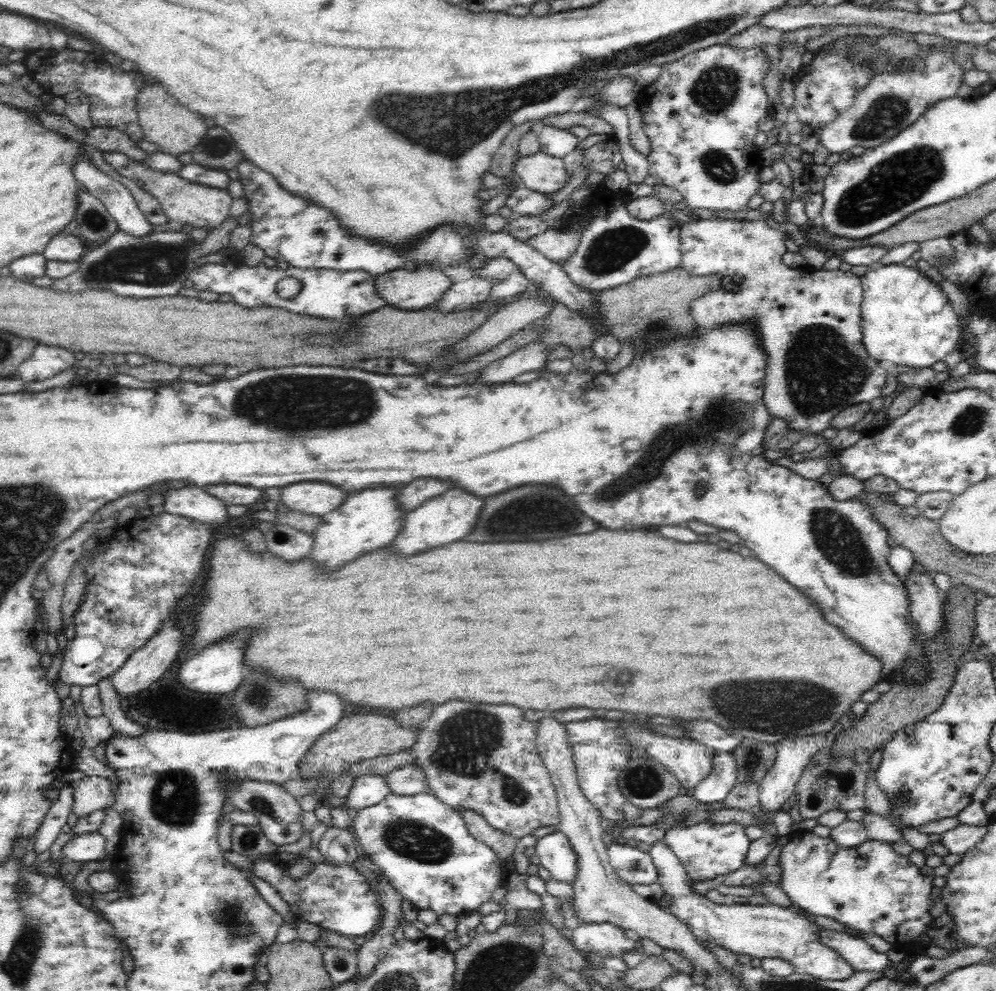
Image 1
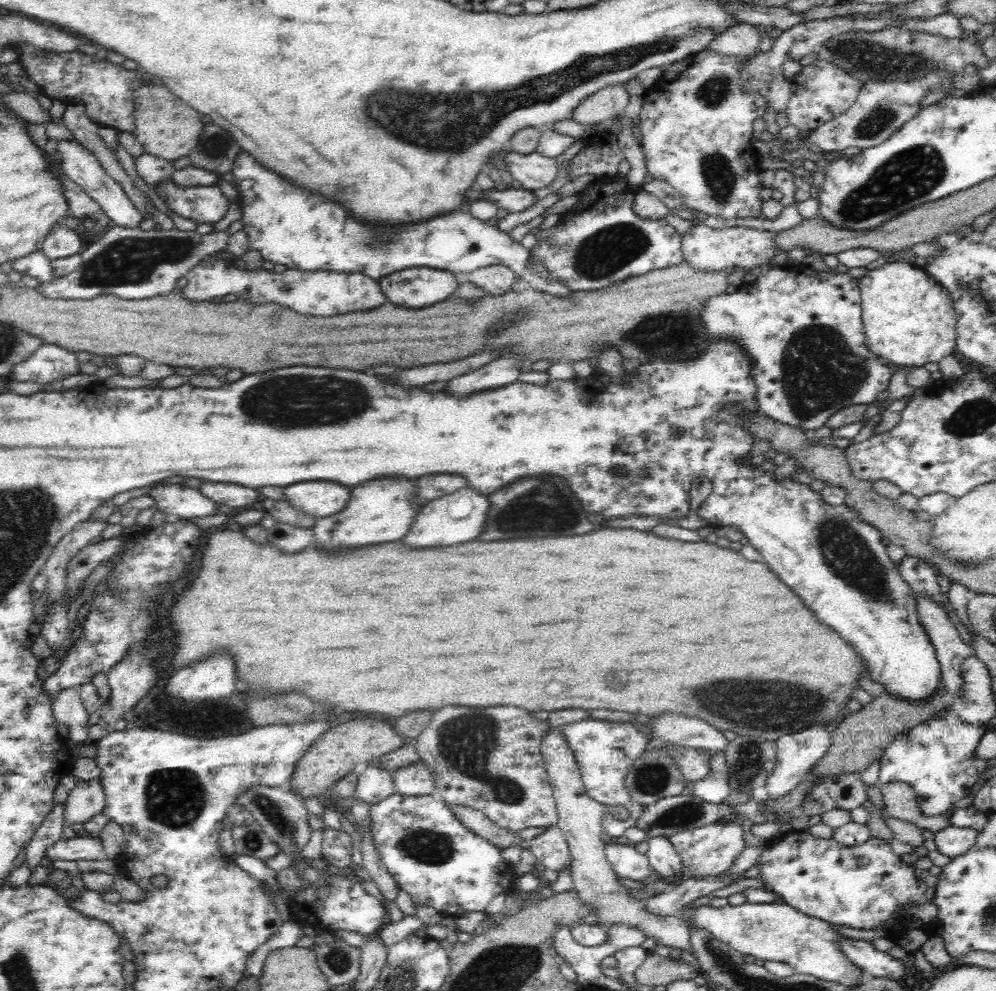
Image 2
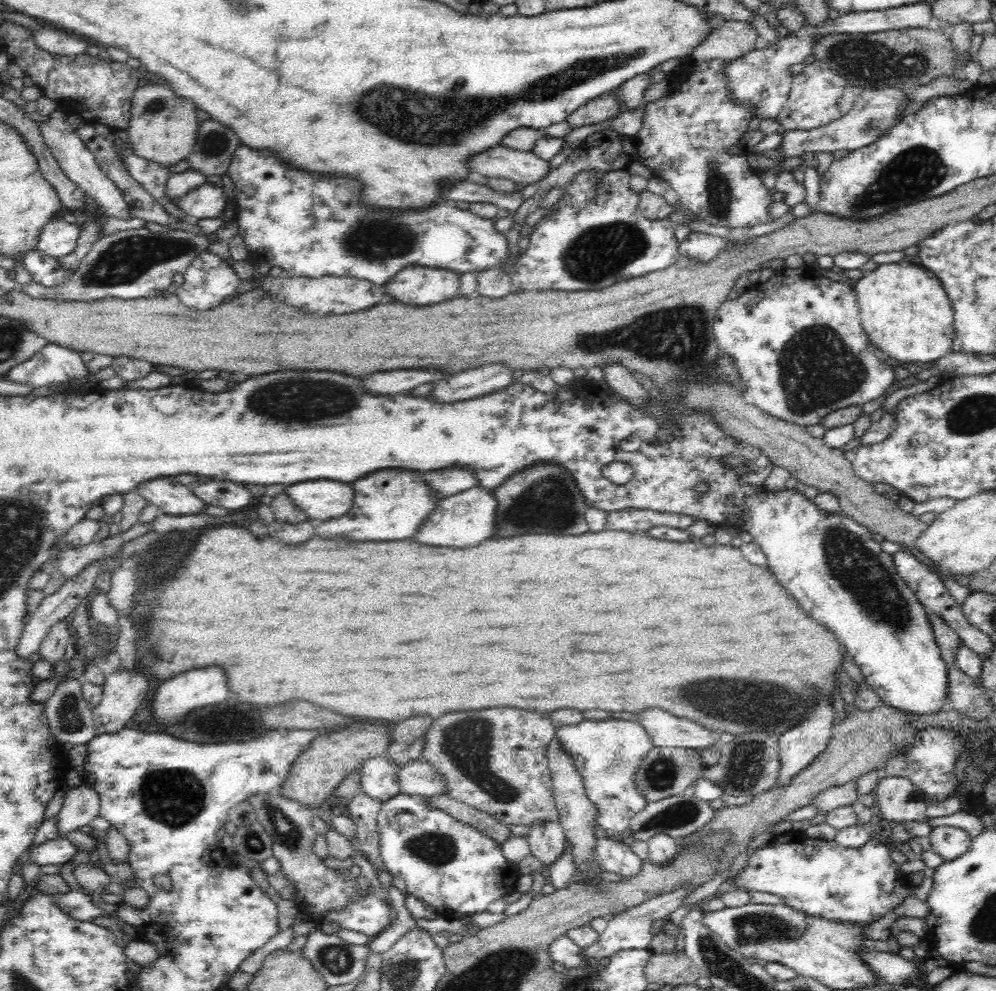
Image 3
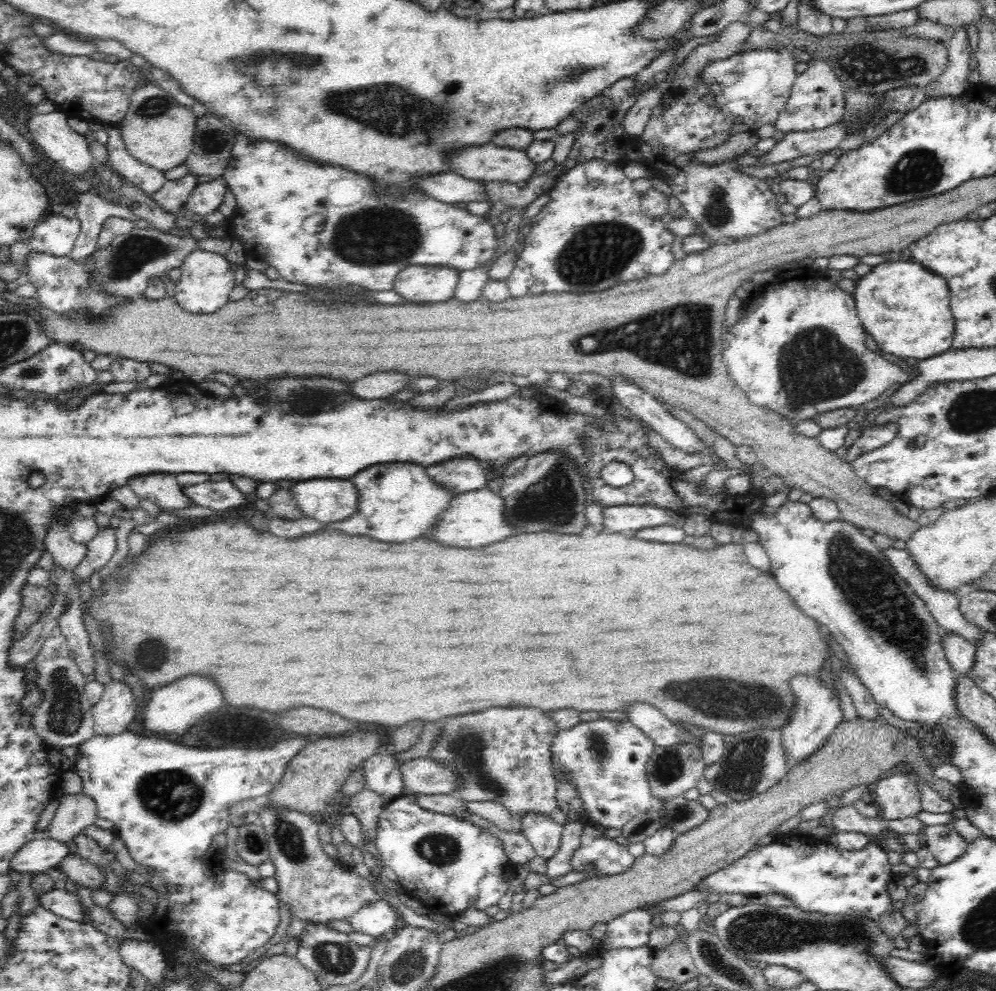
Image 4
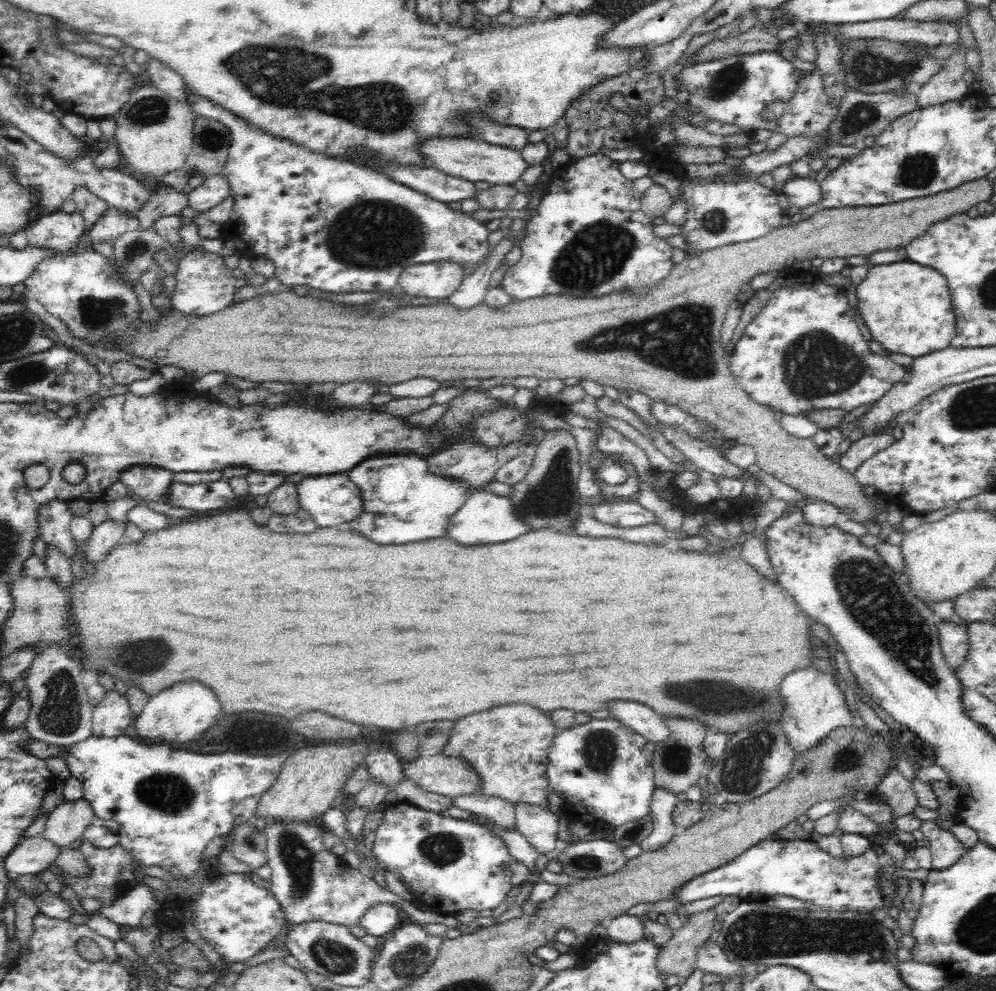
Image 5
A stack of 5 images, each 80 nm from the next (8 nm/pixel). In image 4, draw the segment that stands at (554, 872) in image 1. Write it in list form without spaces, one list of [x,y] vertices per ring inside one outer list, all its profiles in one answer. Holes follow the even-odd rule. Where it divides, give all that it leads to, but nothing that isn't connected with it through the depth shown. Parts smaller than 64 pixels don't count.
[[[525,813],[520,818],[520,832],[534,847],[537,856],[552,858],[559,848],[563,827],[540,813]]]

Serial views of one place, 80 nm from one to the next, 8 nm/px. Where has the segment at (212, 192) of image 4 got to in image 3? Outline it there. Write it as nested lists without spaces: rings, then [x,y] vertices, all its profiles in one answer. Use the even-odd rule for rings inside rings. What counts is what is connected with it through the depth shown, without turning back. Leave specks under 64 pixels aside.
[[[206,182],[198,186],[198,188],[191,190],[182,198],[182,200],[176,200],[175,206],[181,209],[191,220],[200,220],[204,218],[216,218],[220,217],[227,205],[227,198],[224,195],[222,188],[217,185]]]

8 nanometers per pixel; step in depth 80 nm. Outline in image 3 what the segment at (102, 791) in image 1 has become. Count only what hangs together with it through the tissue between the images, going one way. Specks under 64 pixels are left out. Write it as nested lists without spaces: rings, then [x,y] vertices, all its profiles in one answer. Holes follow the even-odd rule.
[[[82,782],[81,785],[68,788],[64,794],[63,805],[56,816],[56,829],[58,838],[66,839],[68,834],[80,831],[84,826],[90,825],[99,816],[100,799],[98,794],[94,793],[94,789],[90,789],[88,785]]]

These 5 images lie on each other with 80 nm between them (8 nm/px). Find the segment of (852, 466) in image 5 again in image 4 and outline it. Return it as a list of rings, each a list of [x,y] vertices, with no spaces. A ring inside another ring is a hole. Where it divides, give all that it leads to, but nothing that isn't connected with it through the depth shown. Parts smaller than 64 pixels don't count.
[[[894,422],[888,423],[885,427],[869,426],[861,432],[861,435],[854,443],[847,448],[846,454],[842,457],[848,465],[851,465],[854,460],[863,454],[868,454],[872,450],[882,448],[896,438],[898,434],[898,424]]]

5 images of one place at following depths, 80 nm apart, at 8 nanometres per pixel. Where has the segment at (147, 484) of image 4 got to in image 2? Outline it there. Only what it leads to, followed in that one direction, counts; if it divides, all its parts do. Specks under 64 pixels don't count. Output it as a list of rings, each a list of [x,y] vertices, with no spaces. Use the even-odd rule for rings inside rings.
[[[154,484],[146,495],[153,499],[154,507],[170,518],[202,518],[216,514],[216,504],[202,498],[199,488],[178,484]]]

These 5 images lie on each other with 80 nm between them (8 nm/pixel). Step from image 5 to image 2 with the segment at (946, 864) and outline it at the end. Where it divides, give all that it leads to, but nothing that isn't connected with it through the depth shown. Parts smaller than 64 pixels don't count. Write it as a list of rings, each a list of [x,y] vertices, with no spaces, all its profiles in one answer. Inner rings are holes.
[[[948,826],[934,833],[934,843],[936,850],[944,856],[953,859],[964,854],[968,849],[974,846],[977,833],[968,828],[957,828]]]

